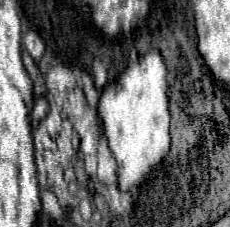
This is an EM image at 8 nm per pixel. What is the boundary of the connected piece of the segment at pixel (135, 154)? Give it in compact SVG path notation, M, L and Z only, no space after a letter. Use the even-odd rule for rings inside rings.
M148 51L140 57L138 67L124 71L116 83L104 87L98 101L98 119L102 121L108 149L118 163L118 189L128 191L134 185L140 185L170 149L168 83L160 51Z

